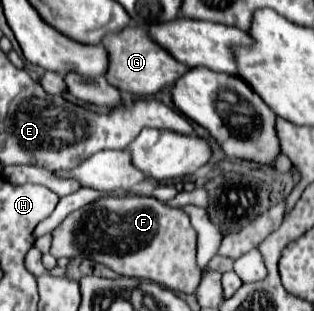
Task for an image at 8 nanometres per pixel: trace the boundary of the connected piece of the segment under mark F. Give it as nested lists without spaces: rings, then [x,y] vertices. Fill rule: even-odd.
[[[128,195],[106,197],[92,205],[82,207],[80,211],[74,211],[54,229],[54,241],[50,253],[56,259],[88,257],[94,259],[96,263],[114,269],[118,275],[148,279],[172,291],[182,291],[182,293],[194,293],[202,279],[202,269],[196,263],[196,231],[190,225],[188,215],[182,209],[168,207],[166,203],[154,197],[128,197]]]

